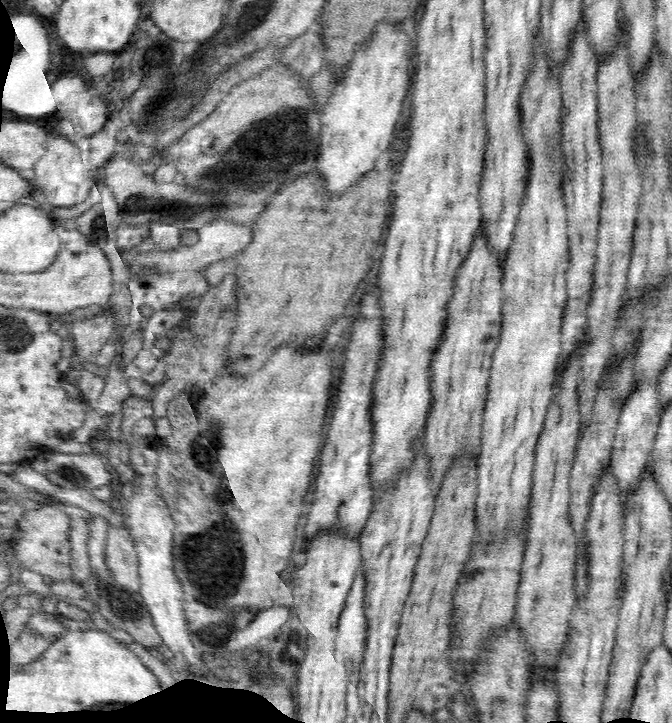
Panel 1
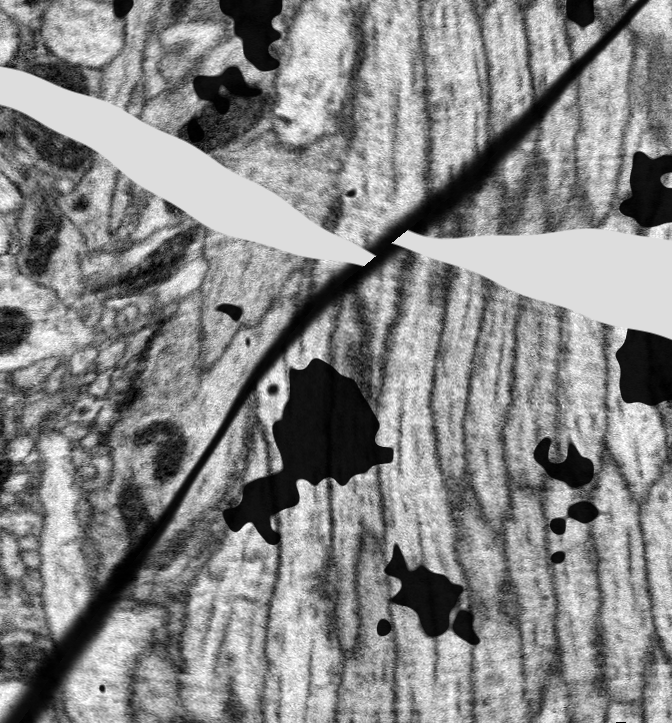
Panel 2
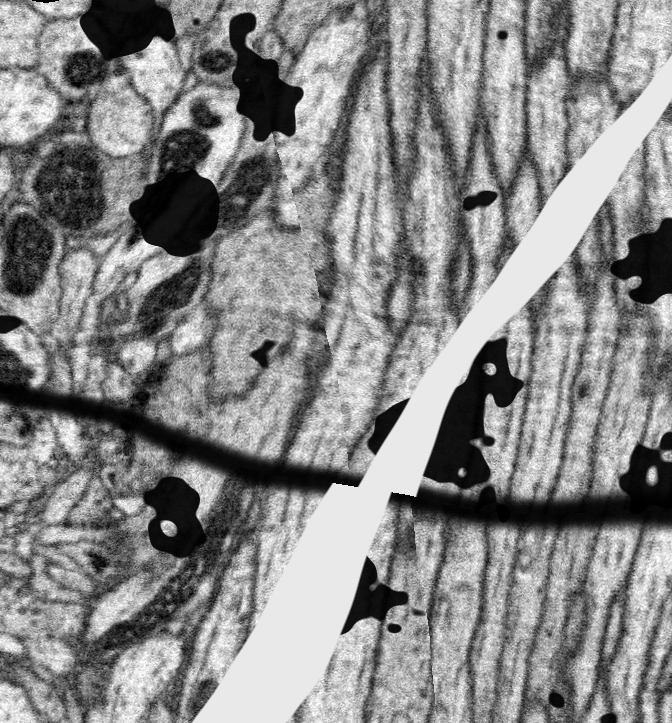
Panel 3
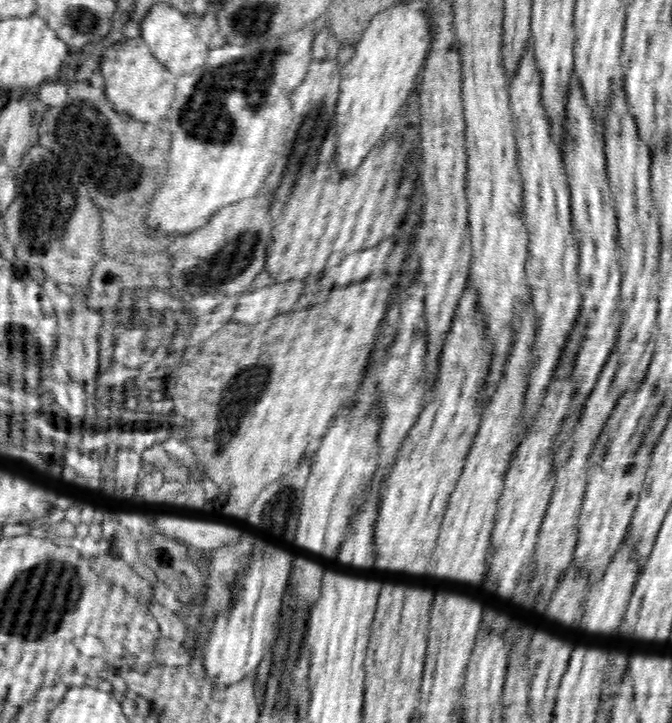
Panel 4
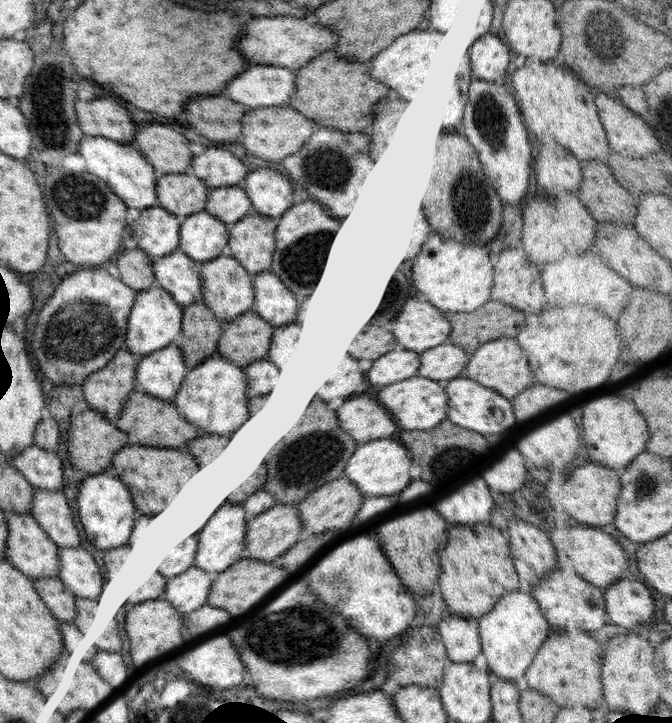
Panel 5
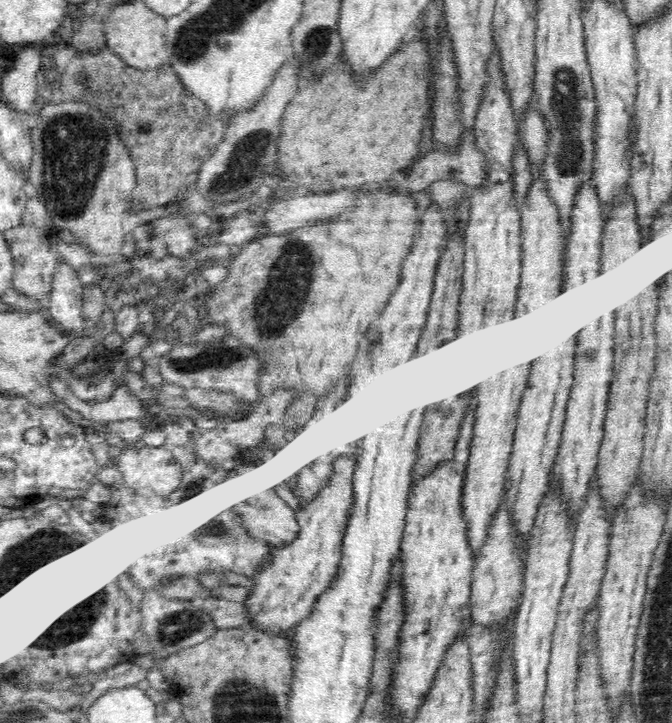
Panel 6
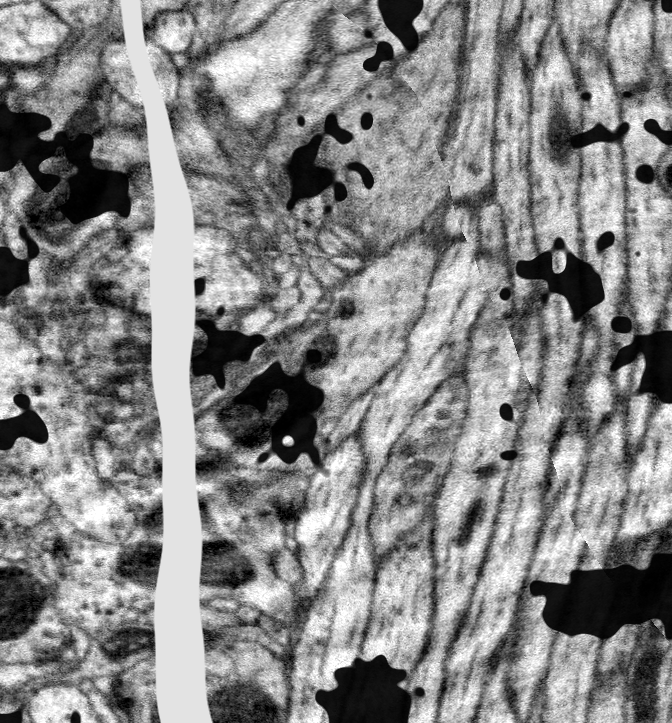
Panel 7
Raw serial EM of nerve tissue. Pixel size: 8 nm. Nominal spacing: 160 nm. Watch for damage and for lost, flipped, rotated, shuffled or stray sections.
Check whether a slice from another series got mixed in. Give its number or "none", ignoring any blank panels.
5

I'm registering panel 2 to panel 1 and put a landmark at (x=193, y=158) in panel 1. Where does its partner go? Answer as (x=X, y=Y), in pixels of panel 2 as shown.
(x=132, y=231)

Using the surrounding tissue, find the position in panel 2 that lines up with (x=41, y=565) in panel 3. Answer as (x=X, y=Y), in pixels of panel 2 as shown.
(x=35, y=554)

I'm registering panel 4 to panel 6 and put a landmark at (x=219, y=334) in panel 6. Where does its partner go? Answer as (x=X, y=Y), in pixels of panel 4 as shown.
(x=189, y=398)

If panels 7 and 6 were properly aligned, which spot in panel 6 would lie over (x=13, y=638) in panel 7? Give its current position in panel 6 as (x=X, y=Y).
(x=72, y=636)

